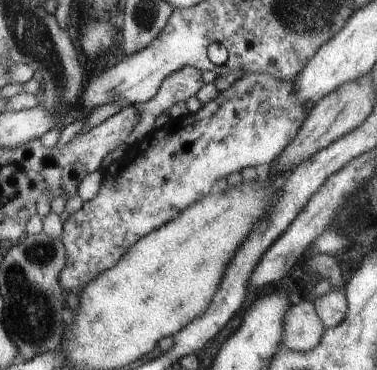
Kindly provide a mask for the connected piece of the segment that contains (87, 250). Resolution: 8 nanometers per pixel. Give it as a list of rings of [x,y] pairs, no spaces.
[[[255,72],[237,78],[228,89],[204,103],[197,112],[171,118],[160,128],[154,128],[141,141],[129,147],[129,154],[119,158],[113,169],[107,171],[97,195],[64,222],[62,242],[66,249],[66,264],[58,280],[65,293],[73,292],[79,297],[90,281],[102,271],[115,267],[136,241],[175,219],[194,201],[214,191],[218,179],[226,178],[235,171],[240,172],[243,167],[273,163],[301,129],[308,109],[296,96],[293,80],[275,79],[272,75]]]

